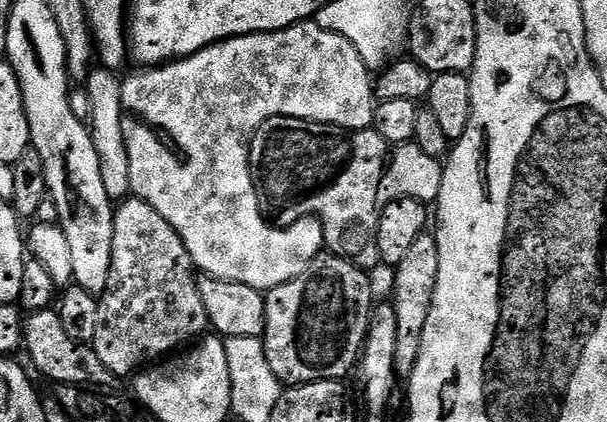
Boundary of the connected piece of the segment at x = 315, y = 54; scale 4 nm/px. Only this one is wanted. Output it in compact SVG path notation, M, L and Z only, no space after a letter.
M311 19L309 21L302 21L298 25L293 25L287 29L281 29L275 33L253 33L247 37L233 37L227 41L221 41L215 45L210 45L206 49L201 49L198 53L193 53L191 57L181 57L178 61L172 61L168 65L159 65L157 67L146 67L141 71L134 71L130 78L125 78L122 81L122 126L124 127L124 143L128 149L128 164L132 167L132 183L130 184L131 194L135 197L139 197L140 200L149 203L156 211L160 211L160 215L164 215L164 219L168 219L168 223L173 229L178 232L180 239L184 243L184 247L189 251L190 258L194 260L195 266L203 274L219 277L220 279L228 279L232 283L244 283L248 287L253 289L261 289L263 291L269 291L280 287L284 283L288 283L292 279L296 279L300 276L306 268L309 267L314 260L323 252L326 244L326 233L322 230L322 223L317 217L306 217L300 222L300 227L275 227L268 220L265 213L262 211L262 202L258 200L258 189L254 185L254 176L250 170L250 144L254 138L254 133L260 128L265 121L272 119L273 117L295 117L296 119L308 119L309 121L315 121L316 123L324 123L325 125L335 125L338 129L345 129L347 131L357 131L360 129L371 128L374 124L374 107L376 104L376 85L372 80L372 73L370 77L371 66L360 55L360 51L356 51L356 47L352 47L352 43L348 43L346 37L341 37L338 33L328 31L324 27L320 27L317 20Z

